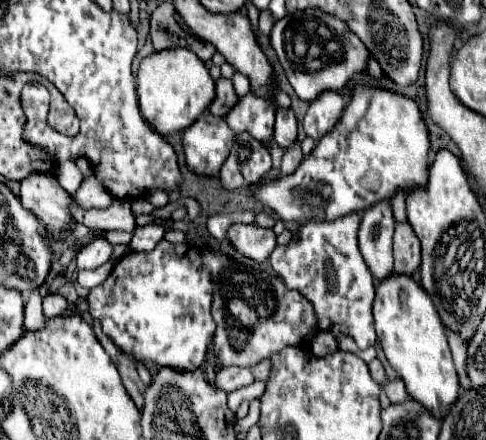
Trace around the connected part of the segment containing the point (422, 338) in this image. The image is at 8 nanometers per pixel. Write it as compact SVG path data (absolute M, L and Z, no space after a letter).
M392 273L378 283L372 313L384 355L392 369L404 379L408 395L442 419L460 395L460 381L446 341L446 329L432 305L432 299L412 277Z

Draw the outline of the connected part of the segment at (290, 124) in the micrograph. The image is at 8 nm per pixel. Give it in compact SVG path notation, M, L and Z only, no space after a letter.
M278 107L276 109L276 125L274 125L274 141L286 149L288 145L292 145L292 141L296 141L296 117L292 113L292 109L284 109Z

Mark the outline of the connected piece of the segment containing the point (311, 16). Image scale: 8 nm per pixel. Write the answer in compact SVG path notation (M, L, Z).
M306 11L302 13L302 19L296 21L290 15L278 19L270 33L270 45L276 51L294 93L302 101L314 101L324 89L340 91L356 73L366 67L368 59L364 43L360 43L358 37L348 31L344 21L330 17L324 11Z

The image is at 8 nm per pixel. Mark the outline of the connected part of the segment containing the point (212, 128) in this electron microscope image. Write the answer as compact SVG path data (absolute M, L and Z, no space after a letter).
M204 113L182 133L188 167L198 175L218 175L232 145L234 131L228 129L224 117Z

